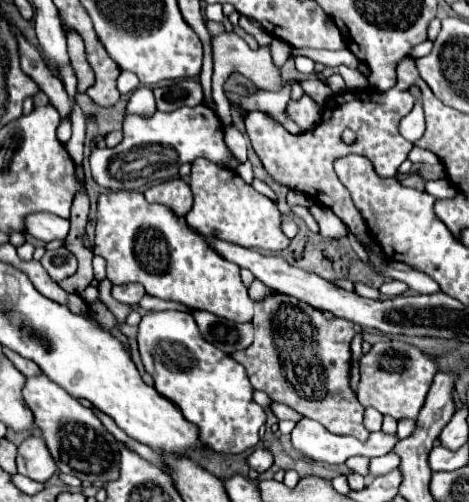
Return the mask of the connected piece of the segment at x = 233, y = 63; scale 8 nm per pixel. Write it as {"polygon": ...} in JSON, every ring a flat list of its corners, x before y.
{"polygon":[[223,33,219,37,213,37,211,45,213,45,213,63,215,63,215,71,213,71,213,101,217,105,217,115,220,121,223,121,224,127,233,124,230,102,223,95,223,83,227,81,227,77,231,73,255,75,255,79,259,79,259,89,265,89,265,91,281,91,285,87,285,83,281,79,281,69,271,59,271,47,269,45,261,45,259,49,253,51,235,33]]}

